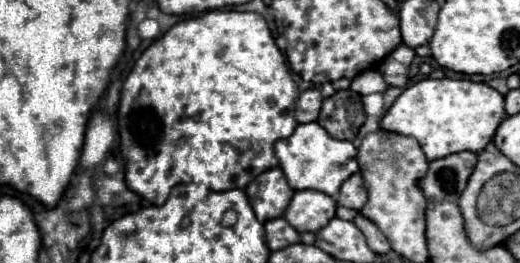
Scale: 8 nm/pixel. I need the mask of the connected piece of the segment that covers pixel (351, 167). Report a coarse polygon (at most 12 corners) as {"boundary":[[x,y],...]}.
{"boundary":[[317,122],[275,144],[293,190],[337,196],[357,148]]}

